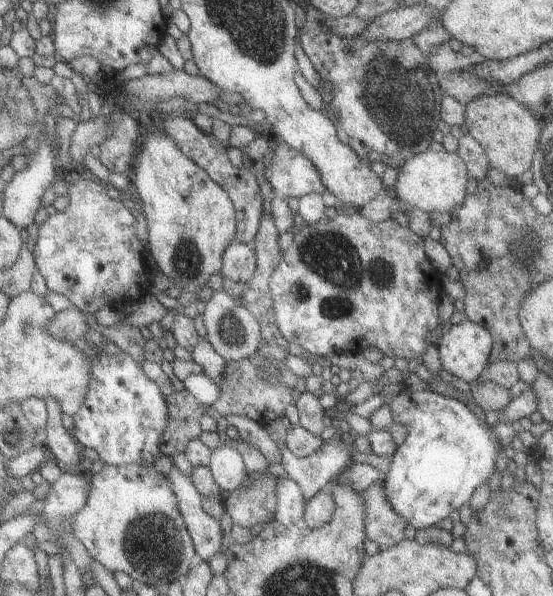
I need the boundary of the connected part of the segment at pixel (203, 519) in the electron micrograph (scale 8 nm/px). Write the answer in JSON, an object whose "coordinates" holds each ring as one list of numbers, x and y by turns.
{"coordinates":[[174,466,163,474,174,494,177,509,191,538,194,552,202,561,214,556,222,544,220,521,208,516,200,506,200,497,192,484,191,476,182,474]]}

